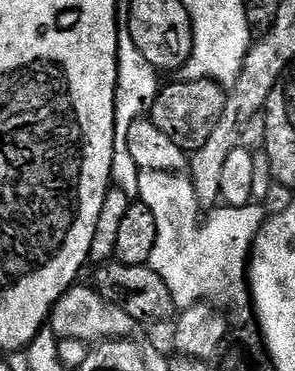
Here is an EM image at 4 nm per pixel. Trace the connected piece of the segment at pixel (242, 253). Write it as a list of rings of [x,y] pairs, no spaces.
[[[150,169],[139,173],[138,198],[140,204],[151,207],[157,228],[155,251],[151,251],[148,266],[167,283],[174,306],[184,311],[192,305],[212,303],[228,311],[230,326],[248,326],[255,317],[249,291],[249,262],[253,244],[267,220],[266,206],[250,203],[241,208],[217,207],[201,225],[203,207],[188,176]]]

